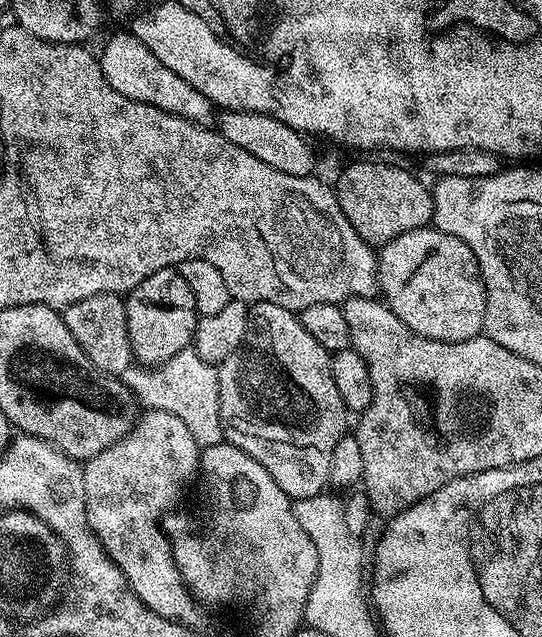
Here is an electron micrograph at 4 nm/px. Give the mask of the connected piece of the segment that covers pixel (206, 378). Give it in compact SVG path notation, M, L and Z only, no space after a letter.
M189 346L174 358L155 366L133 366L120 373L119 380L136 395L137 401L148 410L166 410L188 427L201 449L224 440L220 417L220 373L211 364L198 358L195 347Z

